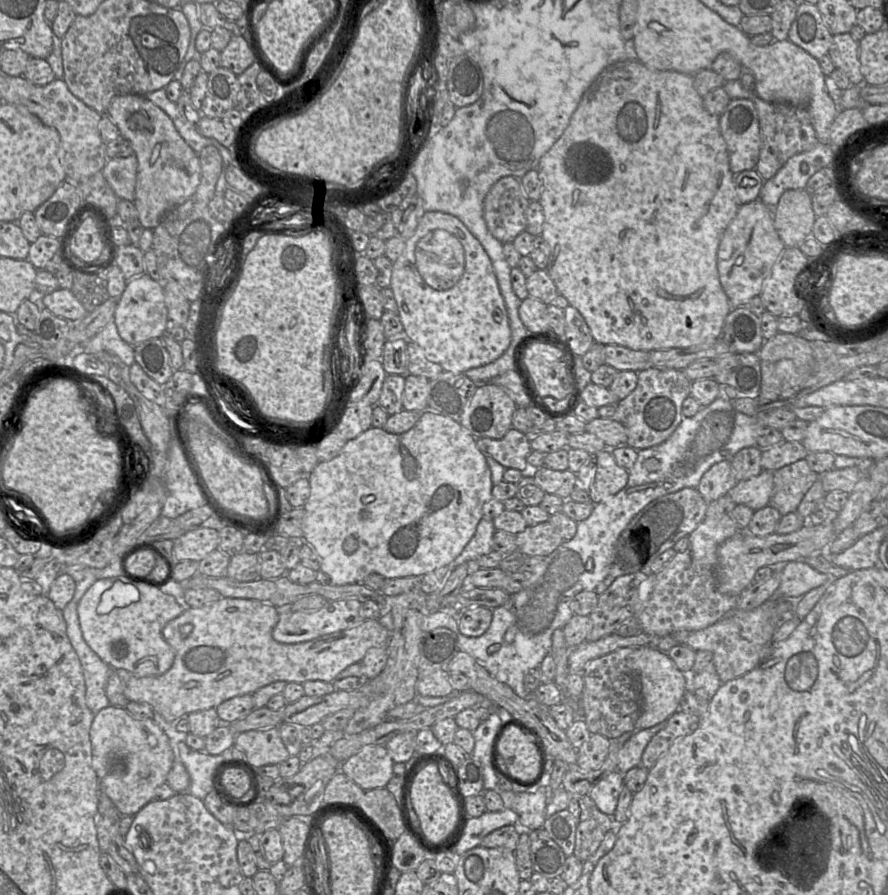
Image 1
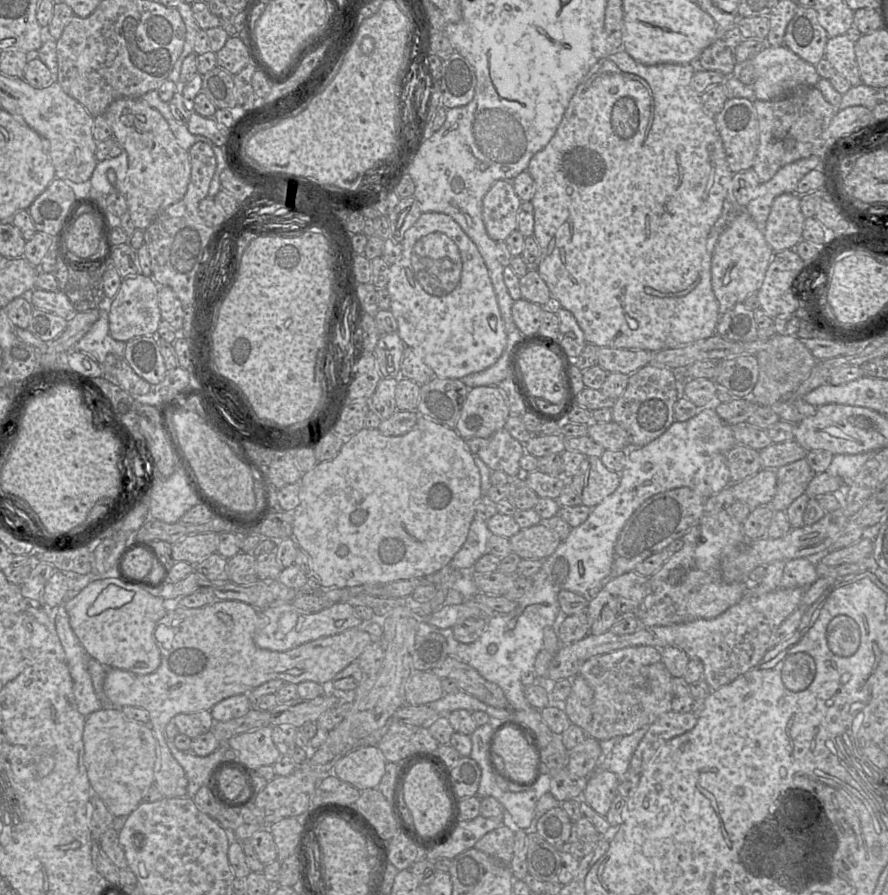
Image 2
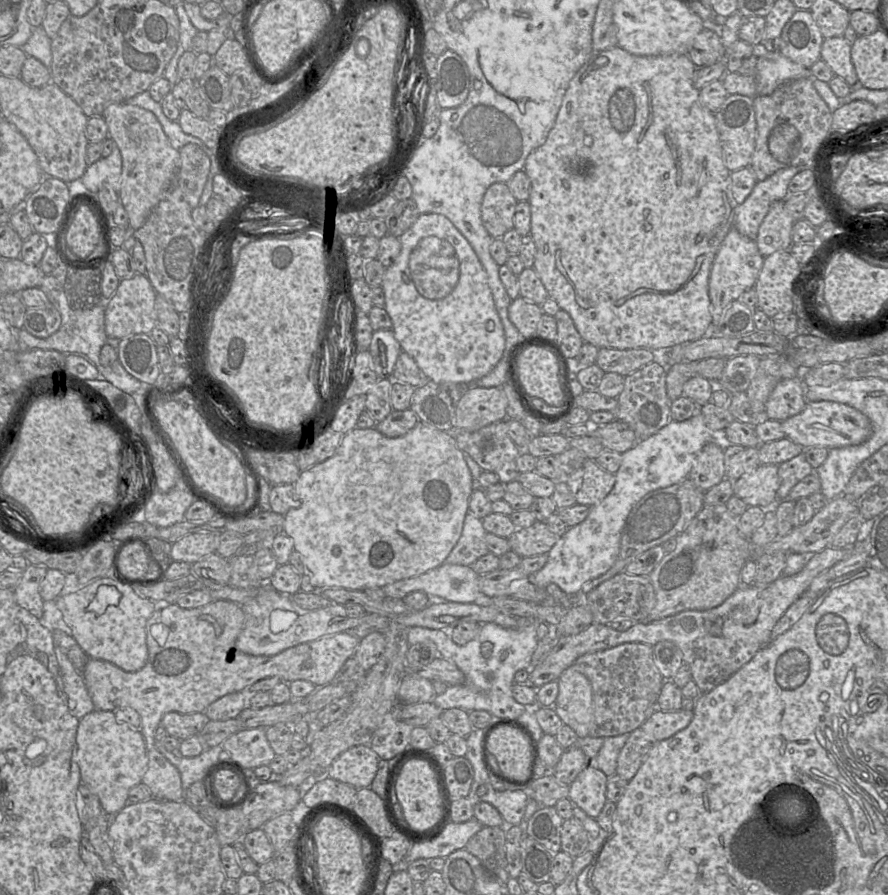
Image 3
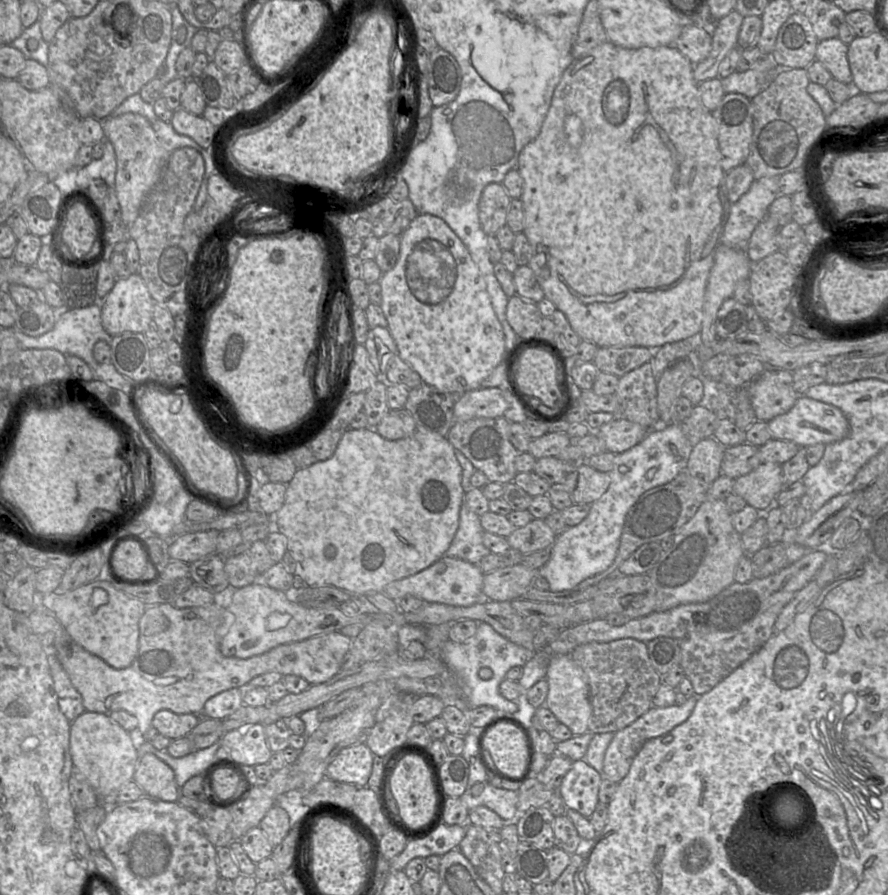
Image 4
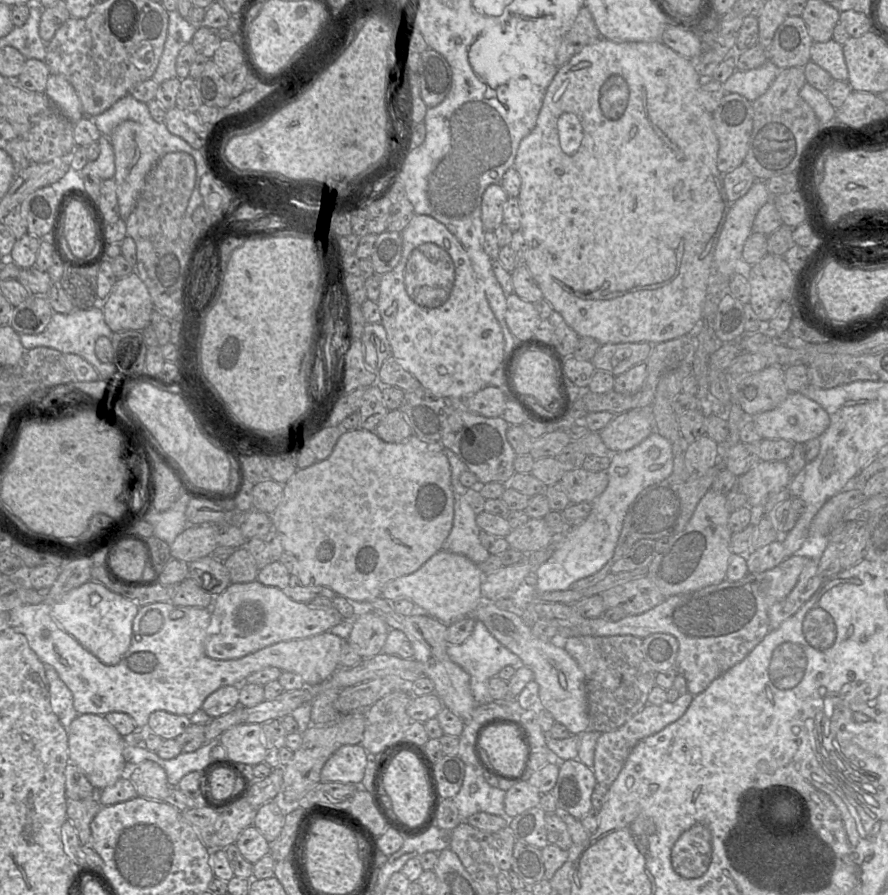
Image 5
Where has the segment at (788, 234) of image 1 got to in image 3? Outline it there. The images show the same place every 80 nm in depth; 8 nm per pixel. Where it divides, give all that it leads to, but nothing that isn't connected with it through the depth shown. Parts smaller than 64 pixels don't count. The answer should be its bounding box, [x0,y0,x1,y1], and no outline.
[756,201,795,257]

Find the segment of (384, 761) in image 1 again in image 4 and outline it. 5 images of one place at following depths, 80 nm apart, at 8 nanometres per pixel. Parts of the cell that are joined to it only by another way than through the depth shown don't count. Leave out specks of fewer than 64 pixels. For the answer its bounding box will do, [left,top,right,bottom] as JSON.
[325,744,374,788]

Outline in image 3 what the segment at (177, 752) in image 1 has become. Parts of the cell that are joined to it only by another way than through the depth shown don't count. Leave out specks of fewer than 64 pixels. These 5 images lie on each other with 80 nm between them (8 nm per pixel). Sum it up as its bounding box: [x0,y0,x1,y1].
[155,742,223,791]

